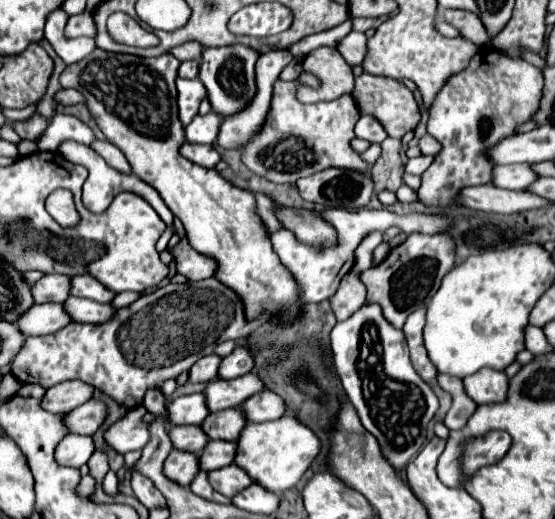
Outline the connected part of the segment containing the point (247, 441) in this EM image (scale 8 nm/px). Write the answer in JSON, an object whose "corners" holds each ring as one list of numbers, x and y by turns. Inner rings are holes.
{"corners":[[282,416,272,422,246,424,236,442,234,464,242,468,258,486,264,486,264,490,282,494,302,478,302,474,308,470,308,466,314,462,318,454,320,454,318,436,298,418]]}

